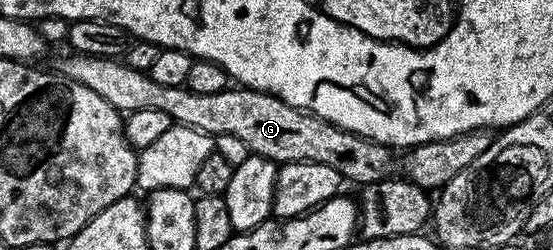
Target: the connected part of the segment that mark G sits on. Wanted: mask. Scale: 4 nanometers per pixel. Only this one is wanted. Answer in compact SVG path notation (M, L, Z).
M69 55L59 62L57 71L72 82L88 86L92 94L100 94L100 98L104 98L104 102L108 102L120 114L136 110L164 110L174 124L207 132L211 138L220 135L240 138L250 154L263 156L279 166L301 160L332 166L343 181L350 183L351 180L355 186L388 180L395 175L396 152L390 145L344 130L302 108L294 108L271 92L228 86L216 94L196 94L185 86L160 86L160 82L152 82L149 74L130 69L118 58Z

